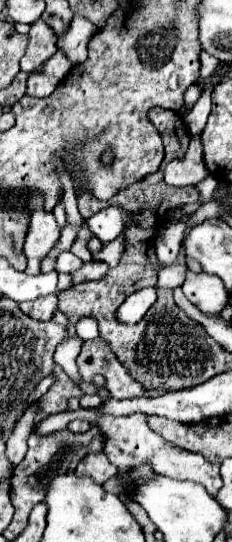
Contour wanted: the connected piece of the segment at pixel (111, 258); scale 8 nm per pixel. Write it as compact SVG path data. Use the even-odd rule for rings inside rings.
M117 237L117 239L105 243L103 249L101 249L101 253L99 253L95 259L105 261L109 267L115 267L115 265L121 261L121 255L123 255L123 251L125 251L125 245L127 245L127 239Z

